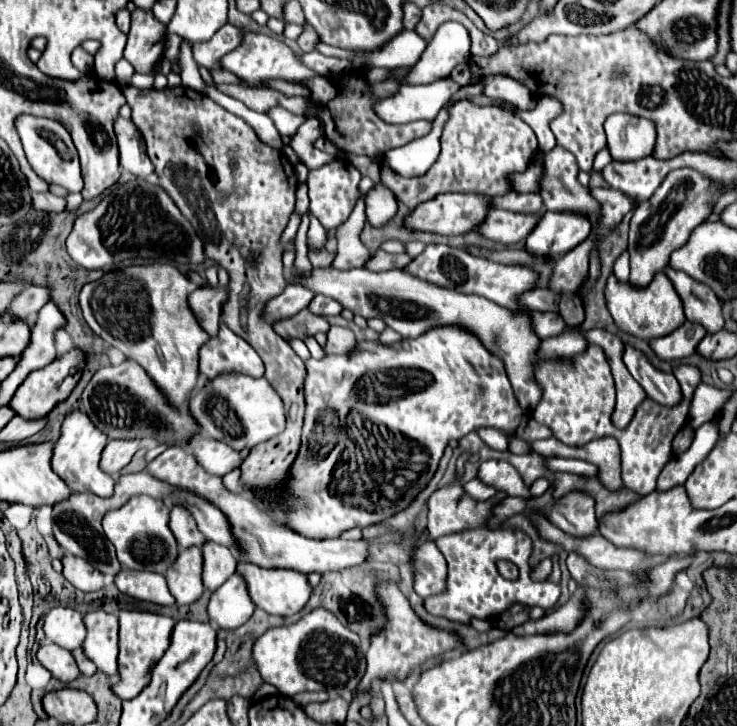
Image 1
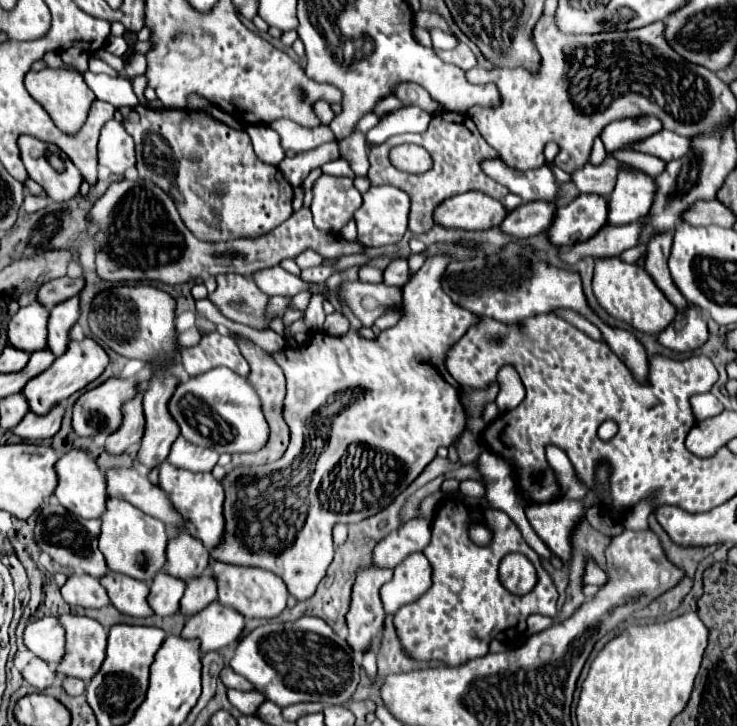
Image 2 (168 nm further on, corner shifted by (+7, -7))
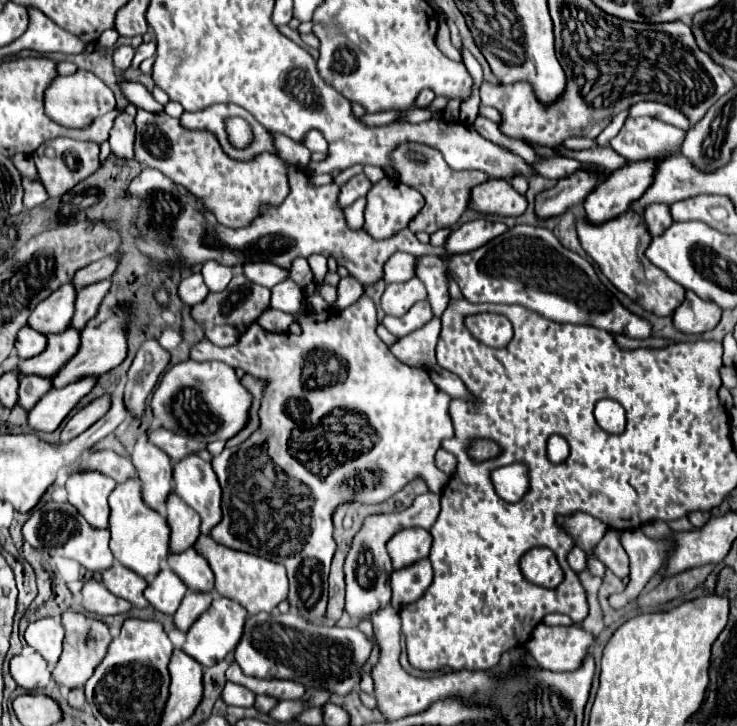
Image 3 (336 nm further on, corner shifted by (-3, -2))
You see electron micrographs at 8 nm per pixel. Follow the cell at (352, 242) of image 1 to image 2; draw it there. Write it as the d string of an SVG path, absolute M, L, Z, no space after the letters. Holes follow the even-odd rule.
M363 265L359 269L359 279L365 281L365 283L381 283L383 281L383 271L370 265Z

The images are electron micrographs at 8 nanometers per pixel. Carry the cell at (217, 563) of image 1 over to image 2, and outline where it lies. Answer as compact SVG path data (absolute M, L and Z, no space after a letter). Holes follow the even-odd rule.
M205 573L199 579L193 579L193 581L187 583L185 595L181 599L179 613L183 613L185 617L191 617L191 615L199 613L201 609L205 609L215 599L217 599L215 579L209 573Z

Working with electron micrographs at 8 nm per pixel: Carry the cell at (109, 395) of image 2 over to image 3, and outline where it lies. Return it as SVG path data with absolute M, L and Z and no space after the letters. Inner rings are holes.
M101 396L97 400L93 400L91 404L87 404L83 410L79 410L65 426L65 430L61 432L61 442L69 442L75 436L83 434L87 428L91 428L99 418L103 418L107 414L107 410L111 408L111 396Z

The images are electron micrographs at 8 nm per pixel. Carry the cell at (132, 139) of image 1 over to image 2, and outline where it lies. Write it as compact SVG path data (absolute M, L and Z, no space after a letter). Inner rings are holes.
M115 119L107 121L99 139L99 165L107 167L115 175L123 175L125 169L135 167L135 149L131 135Z

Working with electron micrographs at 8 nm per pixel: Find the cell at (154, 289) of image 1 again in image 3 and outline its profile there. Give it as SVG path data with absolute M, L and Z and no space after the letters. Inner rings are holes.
M143 434L133 448L131 460L143 482L143 500L147 500L147 506L161 512L165 498L171 492L171 458Z

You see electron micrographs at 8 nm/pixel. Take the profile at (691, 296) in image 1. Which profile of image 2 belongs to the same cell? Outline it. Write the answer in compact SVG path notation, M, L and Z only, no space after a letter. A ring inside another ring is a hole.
M669 231L653 235L647 241L645 269L651 273L653 281L657 283L657 287L663 289L663 293L669 297L669 301L673 301L673 305L677 309L685 309L691 303L685 301L685 297L681 297L681 293L675 289L671 275L669 275L669 269L667 269L667 257L669 257L669 251L671 251L671 243L673 243L673 235Z

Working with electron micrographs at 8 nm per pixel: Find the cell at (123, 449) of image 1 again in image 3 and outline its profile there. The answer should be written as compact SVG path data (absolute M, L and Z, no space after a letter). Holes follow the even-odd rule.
M147 340L139 348L125 384L125 408L131 418L141 418L147 412L147 402L169 364L169 352L157 340Z

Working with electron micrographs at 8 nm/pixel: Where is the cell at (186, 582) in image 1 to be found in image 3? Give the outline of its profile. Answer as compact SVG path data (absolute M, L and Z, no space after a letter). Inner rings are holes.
M163 568L155 576L155 580L145 588L145 598L159 612L173 616L187 590L189 588L183 584L183 580L179 580L179 576L175 576L169 568Z

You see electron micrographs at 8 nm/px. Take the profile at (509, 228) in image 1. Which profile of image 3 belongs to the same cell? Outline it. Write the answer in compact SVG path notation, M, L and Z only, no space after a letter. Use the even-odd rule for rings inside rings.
M585 170L575 172L577 182L569 184L569 176L559 180L553 188L543 190L535 198L535 214L541 220L547 220L551 216L559 216L561 212L573 210L577 204L583 204L587 194L595 188L597 176Z

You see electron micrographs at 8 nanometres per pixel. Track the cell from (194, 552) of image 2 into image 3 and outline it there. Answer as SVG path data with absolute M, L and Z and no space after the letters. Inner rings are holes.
M191 546L185 552L169 554L169 568L191 588L197 592L213 590L213 572L209 562Z

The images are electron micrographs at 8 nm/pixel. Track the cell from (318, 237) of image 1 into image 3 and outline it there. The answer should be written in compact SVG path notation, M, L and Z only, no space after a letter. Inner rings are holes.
M311 254L311 256L307 258L307 262L309 262L311 270L313 270L313 280L315 280L315 284L321 286L321 284L323 284L323 278L325 278L325 274L327 274L327 258L321 256L321 254Z

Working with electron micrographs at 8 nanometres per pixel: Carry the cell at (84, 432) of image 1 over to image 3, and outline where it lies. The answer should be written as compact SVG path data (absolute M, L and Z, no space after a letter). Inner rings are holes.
M83 470L73 472L65 486L69 492L69 502L83 514L85 520L95 528L107 528L107 498L117 486L115 480L103 476L97 470Z

